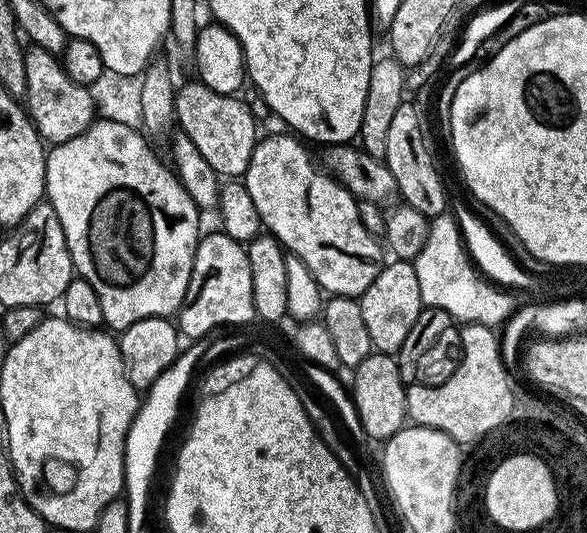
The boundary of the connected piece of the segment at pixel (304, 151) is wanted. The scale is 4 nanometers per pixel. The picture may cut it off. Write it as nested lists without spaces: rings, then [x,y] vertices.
[[[287,135],[263,137],[257,143],[242,183],[250,190],[261,225],[291,255],[306,262],[306,270],[314,274],[321,290],[359,298],[382,267],[377,237],[362,226],[356,197],[323,167],[317,164],[316,168],[303,139]]]

